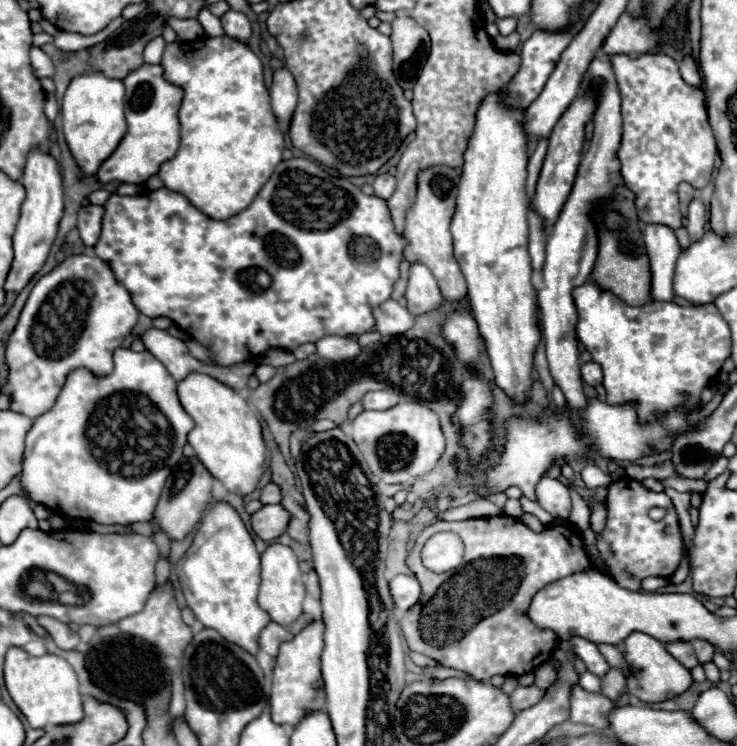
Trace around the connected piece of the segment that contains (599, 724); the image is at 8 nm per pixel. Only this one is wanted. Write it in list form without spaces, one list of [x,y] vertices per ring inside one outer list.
[[[581,686],[573,688],[573,692],[571,692],[571,722],[603,730],[607,726],[605,714],[609,710],[613,710],[613,702],[607,696],[587,692]]]

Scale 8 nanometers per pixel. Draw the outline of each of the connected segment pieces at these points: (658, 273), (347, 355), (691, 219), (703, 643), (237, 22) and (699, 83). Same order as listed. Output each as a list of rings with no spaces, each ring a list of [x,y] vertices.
[[[647,224],[643,240],[651,264],[651,300],[671,300],[675,296],[671,284],[681,246],[673,230],[661,224]]]
[[[325,336],[325,338],[317,340],[315,346],[317,346],[317,354],[321,358],[333,360],[333,362],[351,360],[361,352],[359,344],[353,338],[341,338],[341,336]]]
[[[695,196],[689,204],[689,214],[687,214],[687,232],[689,238],[695,242],[703,236],[705,232],[705,224],[707,224],[707,216],[705,216],[705,204],[699,196]]]
[[[695,638],[695,640],[691,640],[691,644],[693,644],[695,654],[697,654],[697,658],[699,658],[699,662],[701,662],[701,664],[705,664],[705,662],[709,662],[709,660],[713,658],[715,648],[713,648],[713,646],[711,646],[707,640]]]
[[[227,10],[221,16],[221,24],[223,24],[225,34],[231,36],[231,38],[235,38],[235,40],[245,42],[251,36],[251,22],[249,22],[249,18],[243,12]]]
[[[685,58],[681,62],[681,78],[691,86],[691,88],[703,88],[703,80],[699,76],[699,70],[691,58]]]

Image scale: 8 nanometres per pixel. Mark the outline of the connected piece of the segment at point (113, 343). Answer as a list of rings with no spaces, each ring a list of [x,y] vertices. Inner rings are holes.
[[[73,254],[65,258],[55,270],[45,274],[35,288],[31,290],[25,308],[19,316],[19,322],[13,334],[7,340],[5,362],[7,362],[7,394],[11,398],[11,410],[25,414],[29,418],[39,418],[43,412],[51,410],[55,404],[67,376],[77,368],[87,368],[97,378],[111,374],[113,370],[113,352],[121,346],[125,336],[137,322],[137,308],[131,302],[129,292],[115,280],[111,268],[91,254]]]

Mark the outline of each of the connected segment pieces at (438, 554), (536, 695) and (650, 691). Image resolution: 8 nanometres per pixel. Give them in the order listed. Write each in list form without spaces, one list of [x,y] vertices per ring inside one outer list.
[[[433,536],[421,550],[423,566],[431,572],[449,572],[463,562],[463,542],[459,538]]]
[[[537,684],[531,686],[517,686],[515,692],[511,694],[511,704],[515,712],[521,712],[533,704],[537,704],[545,696],[545,690],[539,688]]]
[[[643,632],[629,634],[627,640],[623,642],[623,652],[625,652],[625,660],[629,664],[627,694],[637,696],[639,700],[643,700],[647,704],[657,704],[657,702],[663,702],[663,700],[677,698],[683,692],[687,692],[689,686],[693,684],[691,672],[687,668],[683,668],[683,664],[679,664],[665,650],[665,646],[649,634],[643,634]]]

